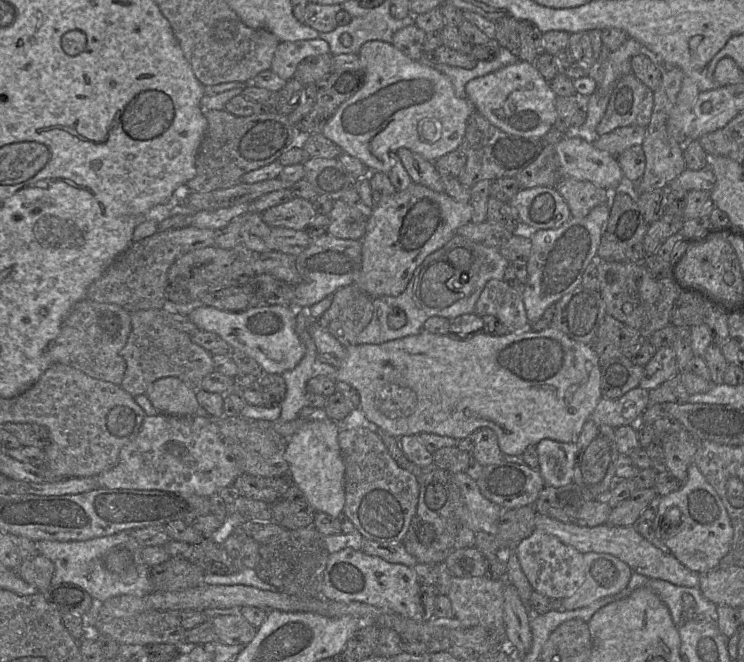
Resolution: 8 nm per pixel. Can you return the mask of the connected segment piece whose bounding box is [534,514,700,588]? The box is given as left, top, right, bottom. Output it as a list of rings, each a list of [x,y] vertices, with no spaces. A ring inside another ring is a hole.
[[[537,514],[535,529],[540,529],[557,537],[564,544],[574,547],[585,554],[587,552],[607,553],[626,563],[632,572],[652,579],[661,579],[676,586],[698,588],[700,574],[682,565],[671,553],[665,553],[647,541],[635,526],[613,526],[601,524],[595,527],[580,526],[576,523],[564,523],[551,517]]]

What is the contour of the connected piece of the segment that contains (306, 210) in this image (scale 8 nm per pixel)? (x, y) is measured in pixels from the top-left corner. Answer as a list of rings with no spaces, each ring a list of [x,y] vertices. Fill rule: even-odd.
[[[294,197],[261,213],[262,220],[270,227],[285,227],[305,230],[317,215],[313,204],[306,199]]]

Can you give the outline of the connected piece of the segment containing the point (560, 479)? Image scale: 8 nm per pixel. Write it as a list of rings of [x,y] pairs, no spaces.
[[[551,439],[540,440],[536,445],[538,471],[545,486],[561,487],[573,482],[576,445]]]

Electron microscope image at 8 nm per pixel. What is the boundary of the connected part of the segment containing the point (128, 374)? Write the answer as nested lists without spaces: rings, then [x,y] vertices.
[[[161,310],[129,312],[131,332],[121,350],[126,371],[120,387],[132,397],[146,394],[148,387],[165,377],[175,377],[194,390],[201,390],[205,376],[214,371],[213,354],[194,343],[190,335],[176,330],[165,321]]]

